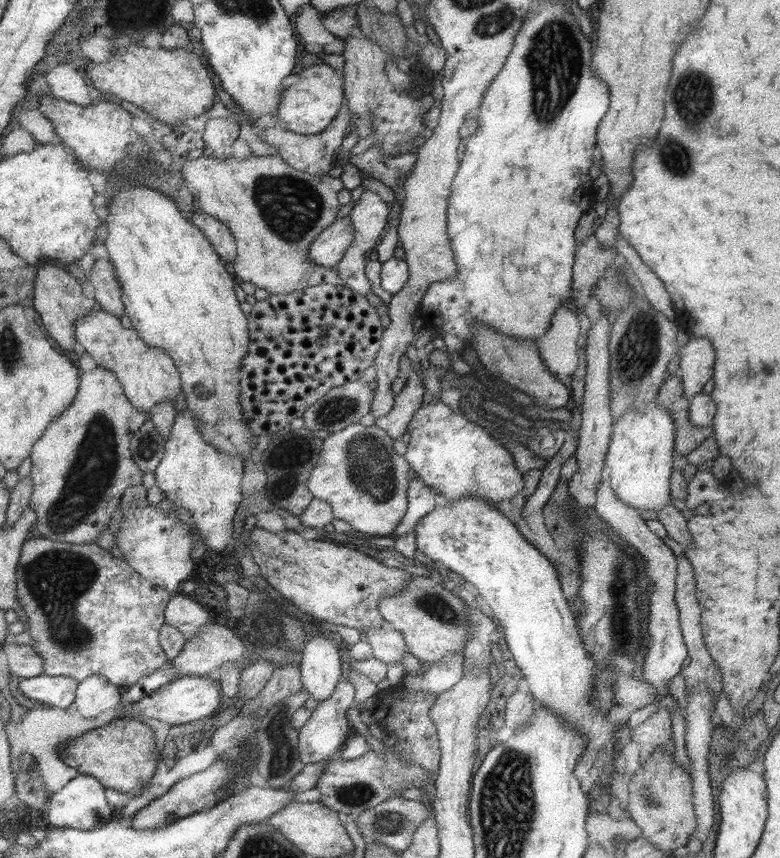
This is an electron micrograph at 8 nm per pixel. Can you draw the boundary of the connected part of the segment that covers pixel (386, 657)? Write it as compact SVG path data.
M390 627L365 630L361 640L369 644L373 651L373 658L386 665L394 661L402 663L405 653L409 653L400 631Z

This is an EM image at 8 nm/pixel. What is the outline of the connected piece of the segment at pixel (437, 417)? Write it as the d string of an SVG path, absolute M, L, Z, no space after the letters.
M438 398L415 412L412 421L407 426L407 431L410 434L410 440L408 440L407 451L403 456L412 466L415 474L428 486L434 488L436 493L443 494L448 501L472 495L472 497L482 497L488 503L499 507L503 500L506 498L512 500L512 497L518 496L524 488L524 473L518 470L512 454L504 450L502 444L498 444L486 428L466 420L464 416L452 411Z

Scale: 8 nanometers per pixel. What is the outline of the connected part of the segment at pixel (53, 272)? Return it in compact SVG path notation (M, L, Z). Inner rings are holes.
M42 263L38 269L38 275L34 280L34 311L39 312L48 335L52 336L64 350L76 351L76 332L74 332L74 321L84 315L92 313L92 306L96 304L95 299L84 296L81 284L70 276L65 269L56 265Z

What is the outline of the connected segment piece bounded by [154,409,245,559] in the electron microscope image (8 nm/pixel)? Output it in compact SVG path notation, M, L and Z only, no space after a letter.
M185 409L176 415L165 444L165 453L154 471L155 485L165 498L170 498L178 508L186 508L196 524L195 534L218 553L221 559L233 546L234 517L236 511L244 508L242 479L244 462L240 455L220 453L216 447L204 441L198 431L192 411Z

